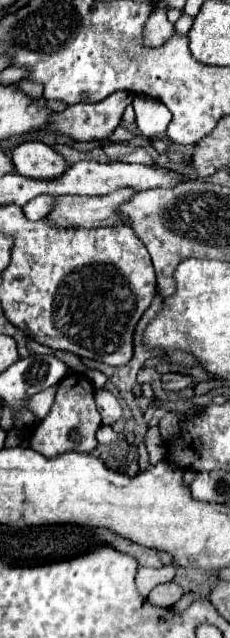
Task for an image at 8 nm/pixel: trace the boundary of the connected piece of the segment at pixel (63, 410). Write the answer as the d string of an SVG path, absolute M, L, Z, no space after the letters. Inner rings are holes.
M74 372L74 374L68 374L66 378L62 378L62 382L56 386L54 404L52 404L48 416L44 420L40 420L38 426L32 426L28 430L28 448L36 450L38 454L42 454L46 458L54 458L54 456L60 456L66 452L90 454L98 446L96 430L100 426L102 426L102 418L100 418L98 408L96 408L94 386L84 374ZM72 432L80 434L78 442L70 440Z

